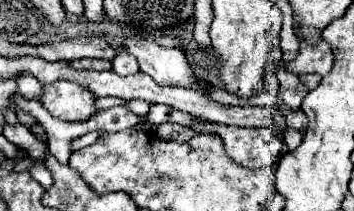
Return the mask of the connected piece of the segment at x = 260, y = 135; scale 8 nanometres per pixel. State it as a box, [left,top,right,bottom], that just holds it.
[201,125,283,169]

